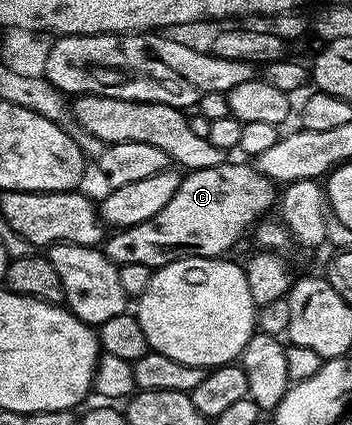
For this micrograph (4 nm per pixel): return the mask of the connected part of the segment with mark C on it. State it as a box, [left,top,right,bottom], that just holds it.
[105,161,276,269]

